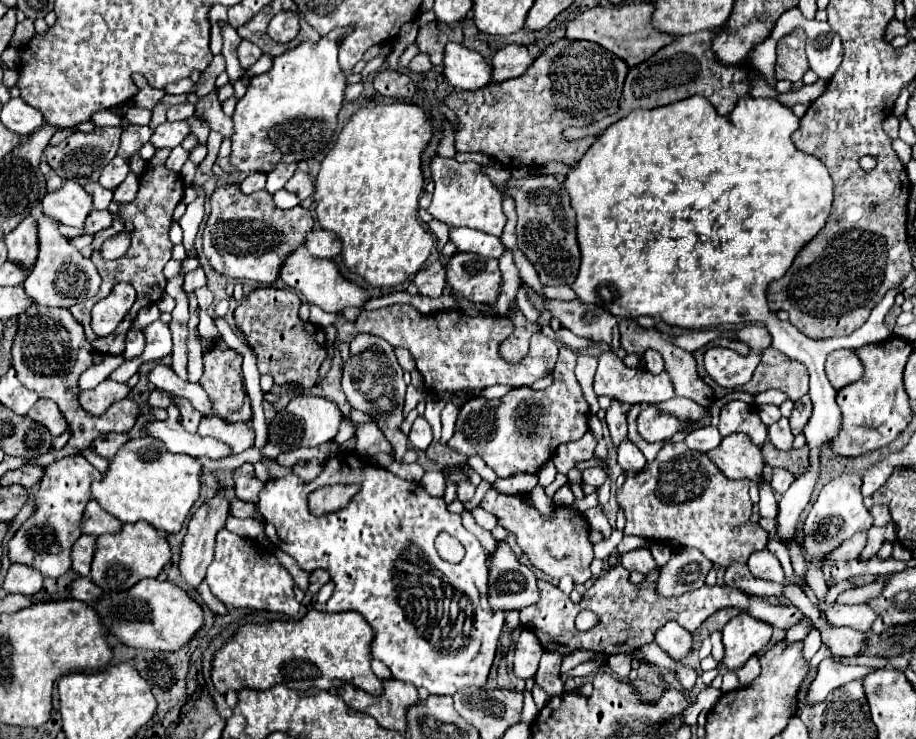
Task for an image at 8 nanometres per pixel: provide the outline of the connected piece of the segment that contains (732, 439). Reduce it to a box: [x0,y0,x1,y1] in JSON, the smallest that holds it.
[706,434,764,482]

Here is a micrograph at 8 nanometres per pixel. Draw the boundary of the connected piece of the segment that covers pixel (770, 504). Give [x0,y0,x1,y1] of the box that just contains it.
[758,480,778,518]

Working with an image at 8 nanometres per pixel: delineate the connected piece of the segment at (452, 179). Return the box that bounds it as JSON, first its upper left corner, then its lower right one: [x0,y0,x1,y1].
[428,156,506,236]

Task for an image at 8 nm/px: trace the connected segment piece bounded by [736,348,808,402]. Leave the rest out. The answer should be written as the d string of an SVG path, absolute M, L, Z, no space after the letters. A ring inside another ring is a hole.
M766 348L762 352L762 360L756 366L752 380L742 388L736 388L736 392L756 394L768 388L776 388L796 402L808 392L808 372L806 368L802 368L802 364L790 360L782 352Z

